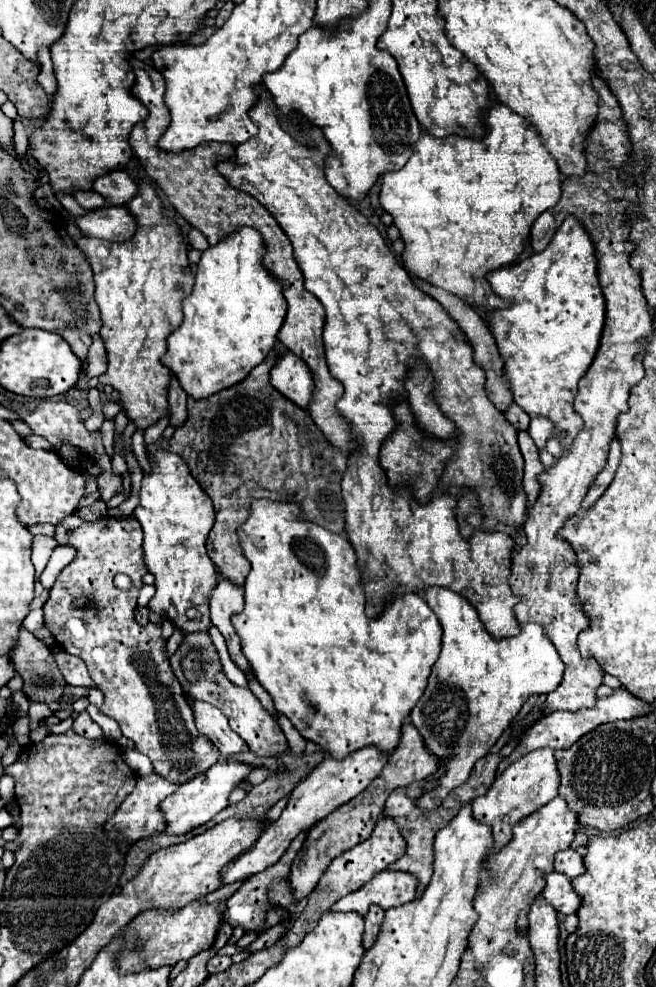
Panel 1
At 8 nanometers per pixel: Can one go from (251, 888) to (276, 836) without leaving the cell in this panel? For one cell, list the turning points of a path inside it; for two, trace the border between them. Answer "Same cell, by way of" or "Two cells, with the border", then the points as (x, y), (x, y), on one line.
Two cells, with the border (241, 882), (275, 865), (280, 860), (280, 857), (290, 848), (292, 841), (300, 833), (307, 832)

